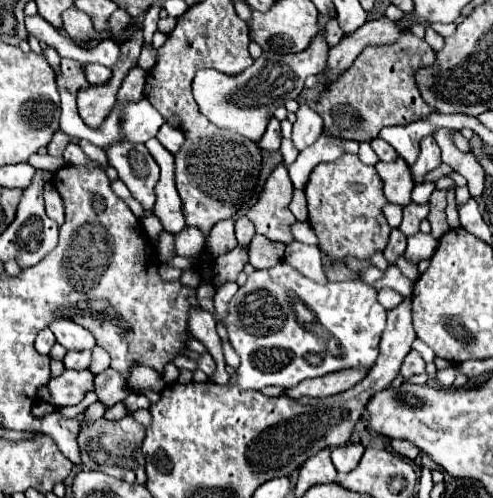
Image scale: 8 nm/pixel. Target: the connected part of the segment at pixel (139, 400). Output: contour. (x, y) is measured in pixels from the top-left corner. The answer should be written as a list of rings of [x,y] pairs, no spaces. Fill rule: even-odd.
[[[129,393],[123,403],[127,407],[127,415],[133,415],[137,409],[149,409],[149,401],[145,399],[145,395],[139,393]]]

